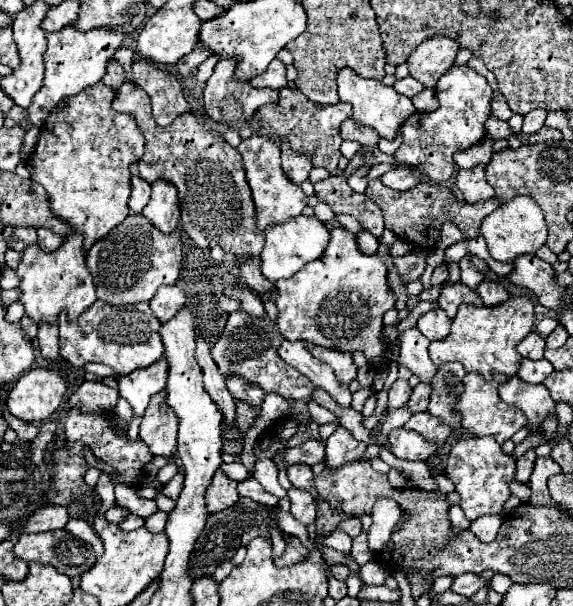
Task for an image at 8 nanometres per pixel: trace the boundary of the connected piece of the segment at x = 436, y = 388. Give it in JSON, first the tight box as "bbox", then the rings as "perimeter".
{"bbox":[428,363,464,431],"perimeter":[[[444,363],[432,377],[432,393],[428,403],[428,415],[438,417],[452,431],[460,429],[460,417],[454,415],[456,401],[464,391],[464,367],[460,363]]]}

